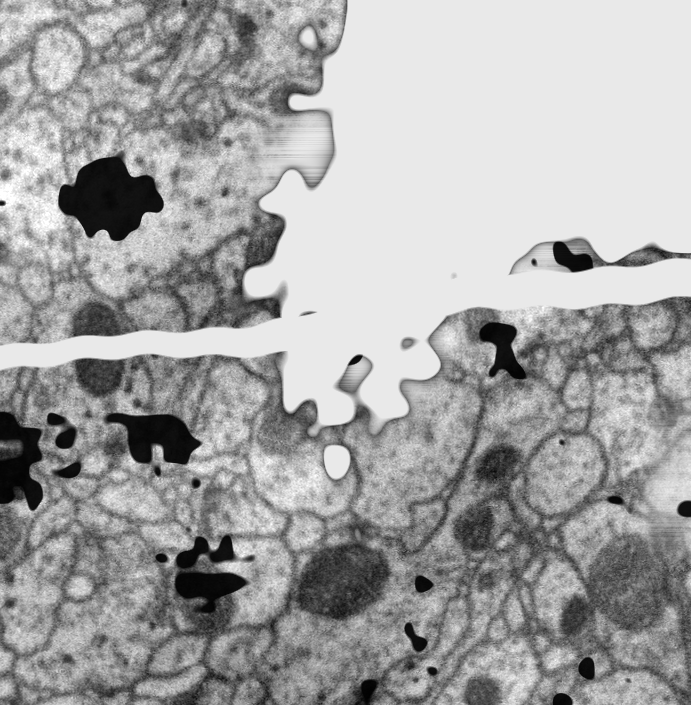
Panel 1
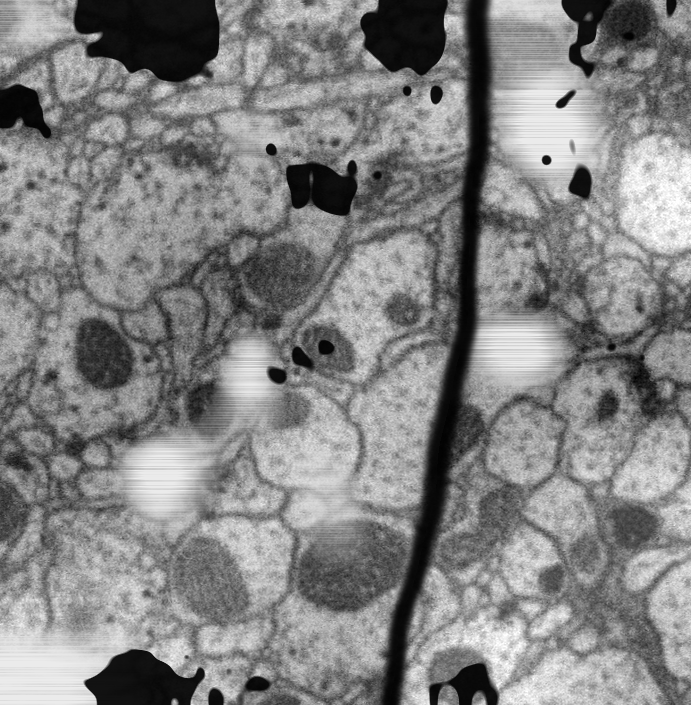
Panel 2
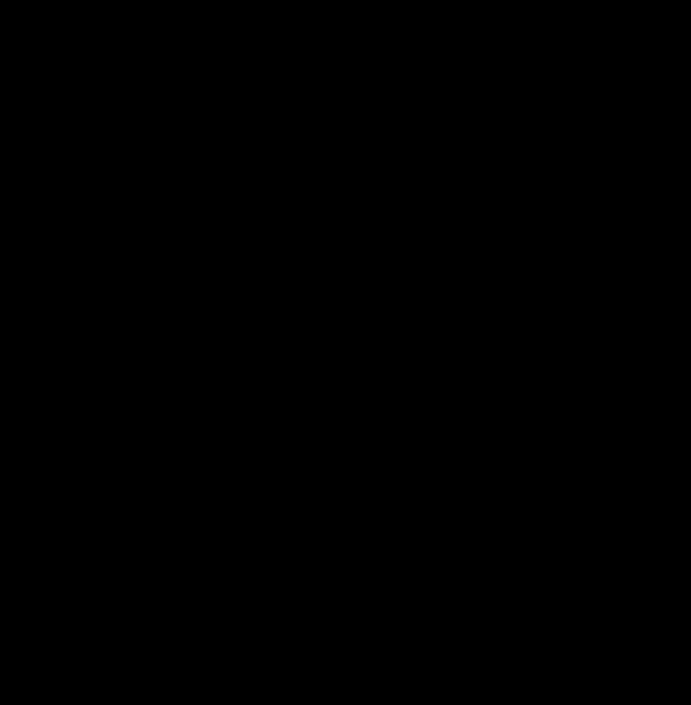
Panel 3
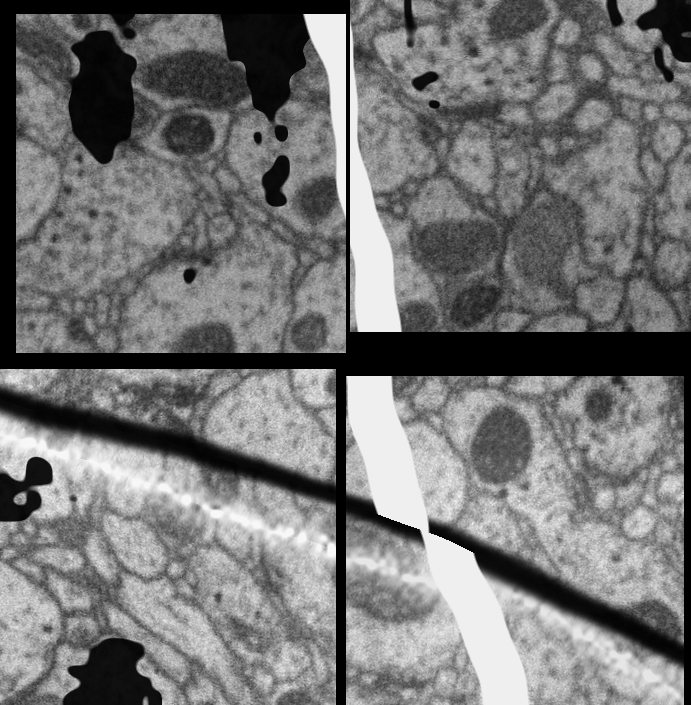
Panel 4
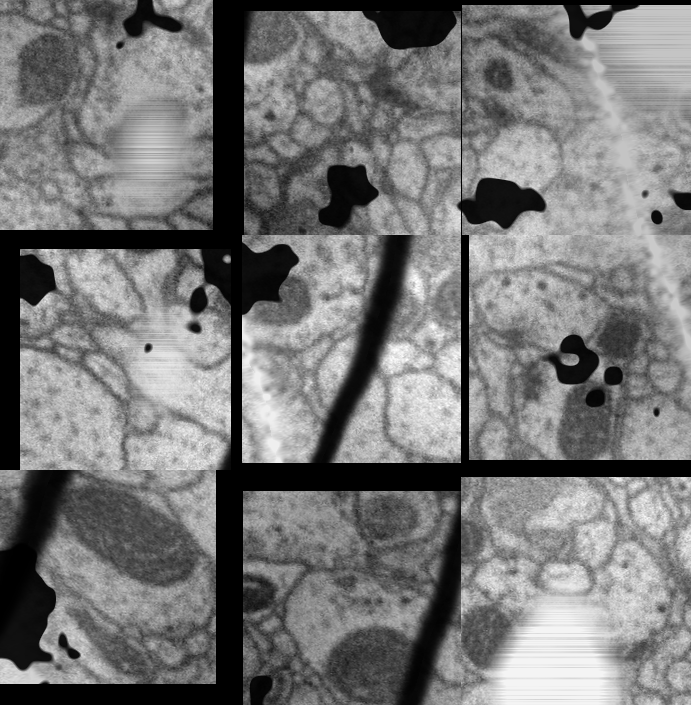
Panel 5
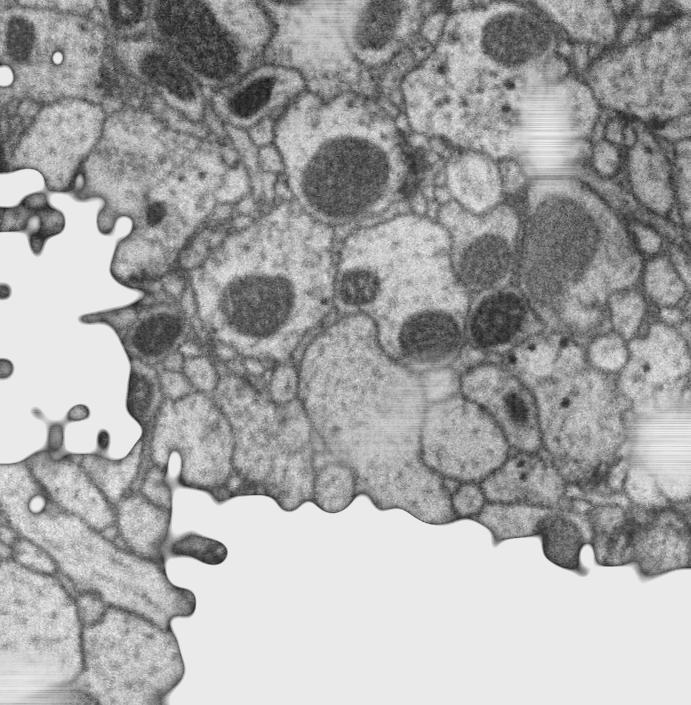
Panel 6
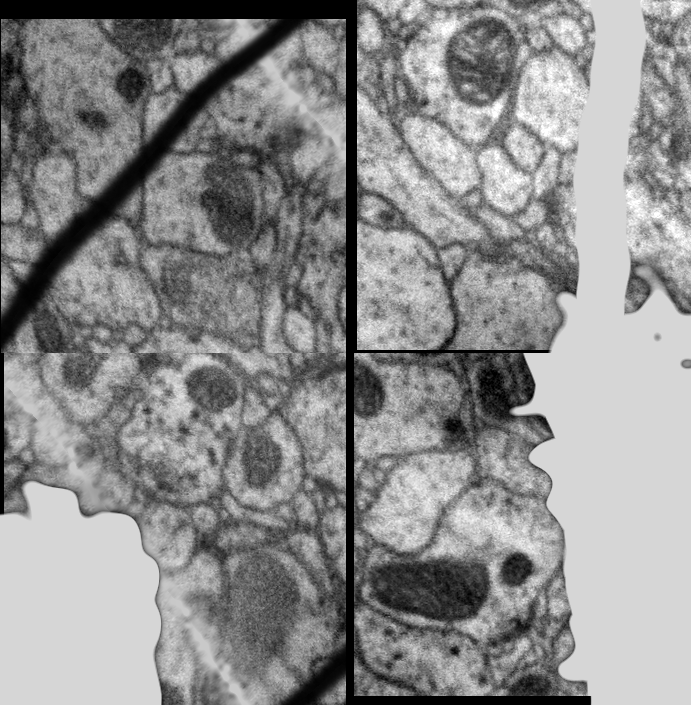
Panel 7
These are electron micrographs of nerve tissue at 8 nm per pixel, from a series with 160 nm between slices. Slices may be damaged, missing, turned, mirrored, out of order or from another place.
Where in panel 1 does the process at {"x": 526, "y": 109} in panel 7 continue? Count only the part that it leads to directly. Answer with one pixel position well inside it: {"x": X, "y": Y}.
{"x": 565, "y": 471}

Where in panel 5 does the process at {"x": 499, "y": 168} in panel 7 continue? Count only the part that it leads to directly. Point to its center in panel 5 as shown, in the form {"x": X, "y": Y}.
{"x": 204, "y": 337}

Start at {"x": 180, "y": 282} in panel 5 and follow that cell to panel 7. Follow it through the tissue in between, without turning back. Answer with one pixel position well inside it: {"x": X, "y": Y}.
{"x": 524, "y": 148}

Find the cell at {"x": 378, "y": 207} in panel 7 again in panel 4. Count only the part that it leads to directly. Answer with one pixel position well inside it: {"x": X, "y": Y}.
{"x": 73, "y": 597}

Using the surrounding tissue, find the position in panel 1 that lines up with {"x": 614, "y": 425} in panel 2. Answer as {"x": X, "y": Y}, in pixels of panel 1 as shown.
{"x": 634, "y": 447}

